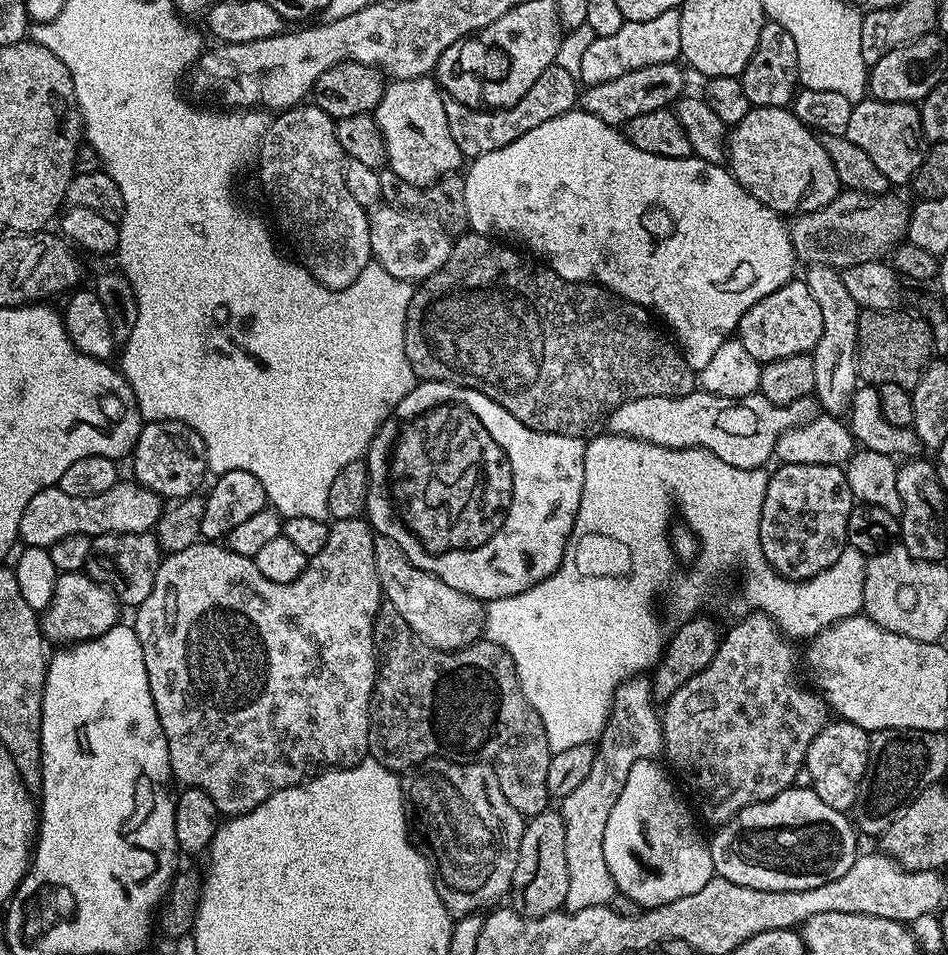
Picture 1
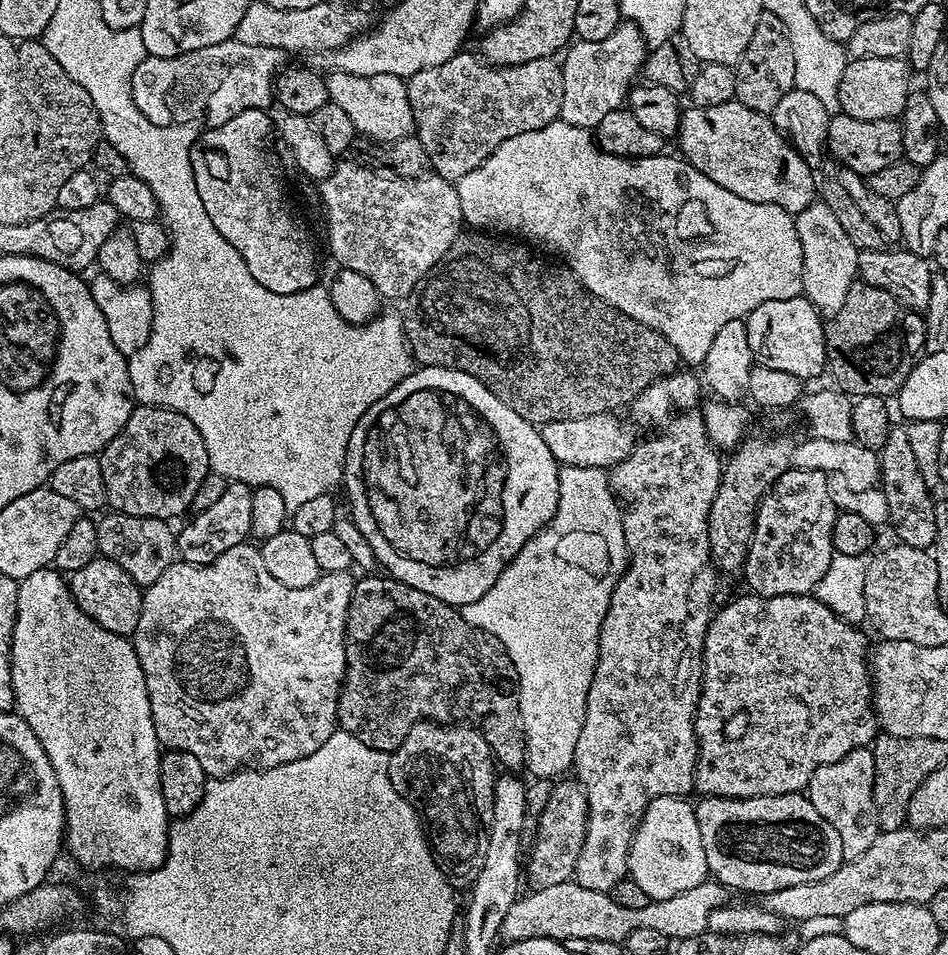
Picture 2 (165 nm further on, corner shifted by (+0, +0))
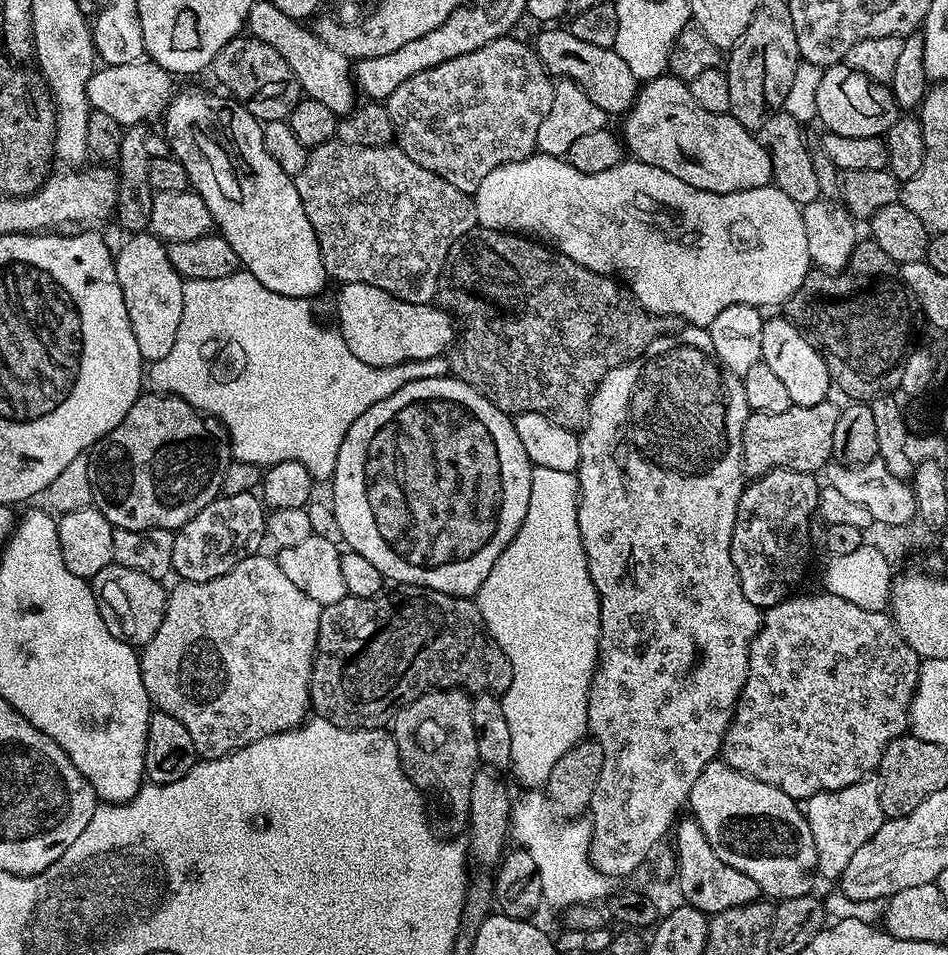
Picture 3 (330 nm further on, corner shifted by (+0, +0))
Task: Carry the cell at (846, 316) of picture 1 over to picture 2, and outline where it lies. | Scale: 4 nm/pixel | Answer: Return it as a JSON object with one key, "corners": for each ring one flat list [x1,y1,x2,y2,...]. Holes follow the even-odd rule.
{"corners":[[813,202,806,210,795,213,798,242,802,242,803,295,816,307,821,317,836,316,846,303,850,286,858,280,858,251,850,242,849,235,842,230,841,223,834,218,830,207,823,202]]}

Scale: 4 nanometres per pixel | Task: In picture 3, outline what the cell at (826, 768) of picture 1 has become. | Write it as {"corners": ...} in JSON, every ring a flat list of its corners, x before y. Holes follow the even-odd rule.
{"corners":[[872,778,862,779,842,790,814,794,806,802,806,815,810,834,814,834,816,872,832,882,839,881,846,866,850,866,850,858,878,834,886,819,880,805,879,783]]}

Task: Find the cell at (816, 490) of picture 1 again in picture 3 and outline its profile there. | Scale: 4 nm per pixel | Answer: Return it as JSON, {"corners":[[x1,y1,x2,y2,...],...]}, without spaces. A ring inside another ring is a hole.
{"corners":[[776,468,773,472,767,472,764,476,755,477,745,487,743,494,740,495,740,501,736,504,736,517,734,518,734,530,732,531,732,541,730,542,730,554,740,579,742,594,746,594,746,598,750,598,750,602,754,602,756,608,767,610,773,608,778,602,788,599,789,596,797,591,796,583,804,576,804,567,808,564,808,523,811,522,812,516,814,520,814,517,817,515,816,507,818,506,818,498,822,487,821,481,818,482,816,479,817,477,810,472]]}

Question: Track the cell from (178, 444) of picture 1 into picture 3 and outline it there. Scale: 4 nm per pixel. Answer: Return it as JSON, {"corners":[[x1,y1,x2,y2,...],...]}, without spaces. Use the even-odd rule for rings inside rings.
{"corners":[[155,390,141,394,126,410,126,418,103,436,88,456,92,504,111,523,113,528,150,530,151,528,178,529,198,510,221,495,222,474,230,462,230,448,207,428,205,417,177,396]]}

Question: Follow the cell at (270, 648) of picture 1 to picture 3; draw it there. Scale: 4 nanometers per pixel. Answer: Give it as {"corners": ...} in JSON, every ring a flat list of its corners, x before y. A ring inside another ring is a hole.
{"corners":[[249,554,238,562,222,578,214,578,210,582,190,582,185,580,177,583,176,589,168,592,166,610,162,618,162,626,158,626,158,634,150,638,150,642,143,645,140,657,140,673,142,682,146,686,148,699,159,711,170,714,186,726,187,732,196,747,197,757,205,760,216,760,220,756,229,756,231,752,237,752,247,744,258,742,267,736,273,736,279,732,289,732,292,728,298,728,305,723,310,712,308,699,308,687,312,681,312,665,316,663,316,643,318,642,318,622,320,621,321,604,314,602,310,594,302,594,286,574,276,565,275,559,269,556,255,556]]}

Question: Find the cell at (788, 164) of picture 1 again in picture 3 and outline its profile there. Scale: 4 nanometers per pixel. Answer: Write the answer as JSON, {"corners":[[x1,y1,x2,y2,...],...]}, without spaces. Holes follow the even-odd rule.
{"corners":[[663,74,647,81,623,120,622,143,631,159,658,166,666,174,698,186,698,190,730,194,773,183,772,159,757,133,727,112,710,114,710,110,702,110,687,83,674,75]]}

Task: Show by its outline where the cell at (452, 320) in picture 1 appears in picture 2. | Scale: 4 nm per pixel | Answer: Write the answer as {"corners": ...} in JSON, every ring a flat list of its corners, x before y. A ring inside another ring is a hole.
{"corners":[[496,234,461,235,454,245,454,251,443,261,439,271,429,275,423,281,422,287,415,297,416,305,413,306,408,320,406,316,403,321,404,334,408,338,413,361,426,368,462,370,466,374,478,378,478,382,486,385,499,400,506,402,506,406,510,406,510,410,514,410,514,414,518,414,523,420,529,420,537,426,559,420,586,418,590,414,615,413,620,410,616,408,622,407,623,404,631,405,636,401,655,380,671,376,681,367,682,361,678,350,674,350,674,346,670,346,670,342,665,336,658,334,658,330,630,318,630,314,622,314,622,310,610,306,610,302,585,290,579,278,563,263,553,262,543,255,535,256,531,251,535,252,527,243,517,242,512,238,501,238]]}

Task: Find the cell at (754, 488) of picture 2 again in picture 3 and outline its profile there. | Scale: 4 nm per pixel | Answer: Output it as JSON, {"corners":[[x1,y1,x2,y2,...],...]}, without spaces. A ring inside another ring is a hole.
{"corners":[[831,399,814,406,793,406,782,414,752,412,746,418,746,430,742,430,745,477,755,478,773,472,776,468,789,468,813,474,832,460,834,426,838,426,841,405]]}

